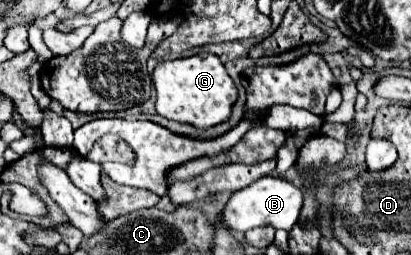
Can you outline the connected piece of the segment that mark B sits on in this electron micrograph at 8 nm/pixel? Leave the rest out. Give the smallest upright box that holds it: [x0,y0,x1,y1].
[222,175,302,233]

